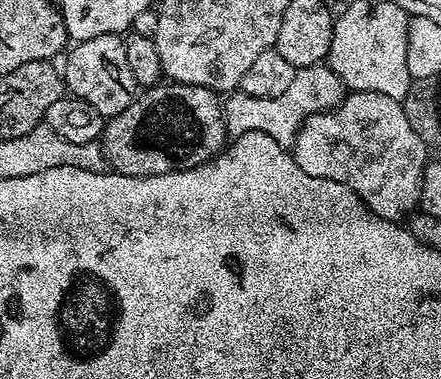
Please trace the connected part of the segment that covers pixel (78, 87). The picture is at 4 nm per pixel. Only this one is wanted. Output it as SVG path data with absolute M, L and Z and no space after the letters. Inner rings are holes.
M122 35L77 40L65 52L66 67L61 68L67 92L77 99L88 101L88 105L95 107L96 113L107 117L124 113L140 91L136 77L132 77L122 41Z

